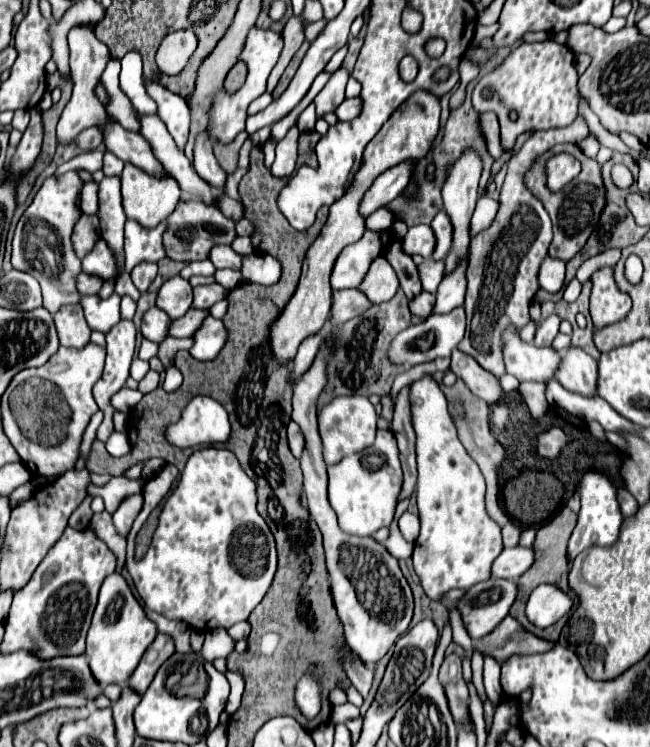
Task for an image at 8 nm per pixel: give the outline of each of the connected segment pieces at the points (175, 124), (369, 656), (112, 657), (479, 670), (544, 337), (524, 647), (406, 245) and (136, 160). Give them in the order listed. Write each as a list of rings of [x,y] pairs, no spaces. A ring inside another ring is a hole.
[[[144,82],[148,94],[158,102],[158,116],[166,122],[168,132],[176,140],[178,150],[184,150],[190,134],[190,108],[184,98],[166,90],[158,82]]]
[[[326,336],[326,342],[320,346],[310,370],[306,370],[296,386],[292,398],[292,420],[298,422],[306,436],[306,450],[300,458],[304,472],[304,494],[308,498],[308,512],[316,520],[326,550],[326,564],[332,580],[332,594],[338,616],[344,624],[348,646],[362,658],[366,664],[376,664],[408,630],[414,614],[414,596],[412,590],[398,566],[398,560],[386,550],[384,544],[374,538],[348,536],[340,530],[336,512],[328,502],[328,474],[326,462],[322,458],[322,442],[318,434],[318,396],[328,384],[328,360],[336,354],[338,338]]]
[[[118,572],[106,576],[100,588],[98,606],[94,610],[92,626],[88,630],[88,640],[86,640],[86,656],[92,674],[96,674],[96,680],[102,682],[102,686],[112,682],[116,684],[128,682],[144,650],[154,642],[156,634],[158,634],[156,624],[146,616],[144,608],[134,598],[126,578]],[[120,598],[122,598],[122,606],[120,606]]]
[[[477,650],[473,652],[471,668],[473,673],[472,682],[476,687],[480,699],[484,702],[487,699],[487,695],[483,685],[483,657]]]
[[[548,316],[536,330],[536,338],[534,344],[536,346],[552,346],[556,334],[558,334],[558,326],[560,326],[560,318],[558,316]]]
[[[508,616],[504,618],[504,622],[500,622],[500,626],[496,626],[492,634],[488,634],[488,638],[476,642],[474,648],[478,648],[482,654],[494,656],[498,662],[504,662],[510,656],[544,654],[552,650],[554,644],[544,638],[534,636],[524,626],[520,626],[516,618]]]
[[[426,224],[412,226],[402,242],[402,250],[410,256],[420,254],[422,258],[432,258],[434,248],[436,248],[436,236],[434,236],[434,230]]]
[[[112,124],[112,126],[104,126],[104,142],[106,148],[112,150],[124,162],[132,162],[156,178],[168,176],[168,170],[154,156],[150,142],[140,134],[128,132],[120,124]]]

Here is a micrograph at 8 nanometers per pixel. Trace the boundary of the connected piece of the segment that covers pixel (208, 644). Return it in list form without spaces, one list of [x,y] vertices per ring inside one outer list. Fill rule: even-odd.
[[[216,628],[206,632],[206,642],[202,646],[202,656],[206,660],[216,660],[216,658],[228,658],[228,654],[234,652],[236,640],[228,634],[226,628]]]

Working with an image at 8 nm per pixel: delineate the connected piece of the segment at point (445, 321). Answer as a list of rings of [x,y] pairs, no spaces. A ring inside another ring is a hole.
[[[456,308],[456,310],[446,312],[446,314],[432,314],[426,320],[422,320],[420,324],[410,326],[408,330],[402,330],[398,334],[398,338],[392,340],[388,356],[396,364],[412,364],[412,366],[422,364],[422,362],[432,362],[440,356],[450,356],[452,350],[464,338],[464,328],[466,328],[464,308]]]

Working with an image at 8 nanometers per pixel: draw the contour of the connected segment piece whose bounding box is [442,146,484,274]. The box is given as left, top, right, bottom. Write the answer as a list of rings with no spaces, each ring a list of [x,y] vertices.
[[[470,146],[466,148],[460,158],[456,160],[454,168],[450,170],[448,174],[448,180],[442,188],[442,198],[444,198],[444,210],[448,210],[448,216],[452,218],[452,226],[454,226],[454,248],[450,252],[450,256],[446,258],[446,274],[448,270],[452,270],[452,266],[456,266],[456,262],[460,258],[466,256],[466,248],[470,244],[470,238],[468,238],[468,222],[470,222],[470,216],[472,216],[472,210],[476,206],[476,200],[478,200],[478,182],[480,182],[480,174],[482,174],[482,158],[480,154]]]

